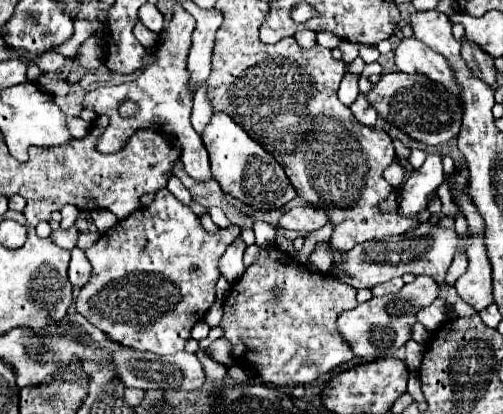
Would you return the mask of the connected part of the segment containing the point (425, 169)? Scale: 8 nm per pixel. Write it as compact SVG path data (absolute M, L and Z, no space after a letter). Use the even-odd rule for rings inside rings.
M438 151L428 153L424 165L420 169L414 169L404 187L400 189L402 213L416 215L424 211L428 207L428 195L434 193L442 181L444 181L442 155Z

